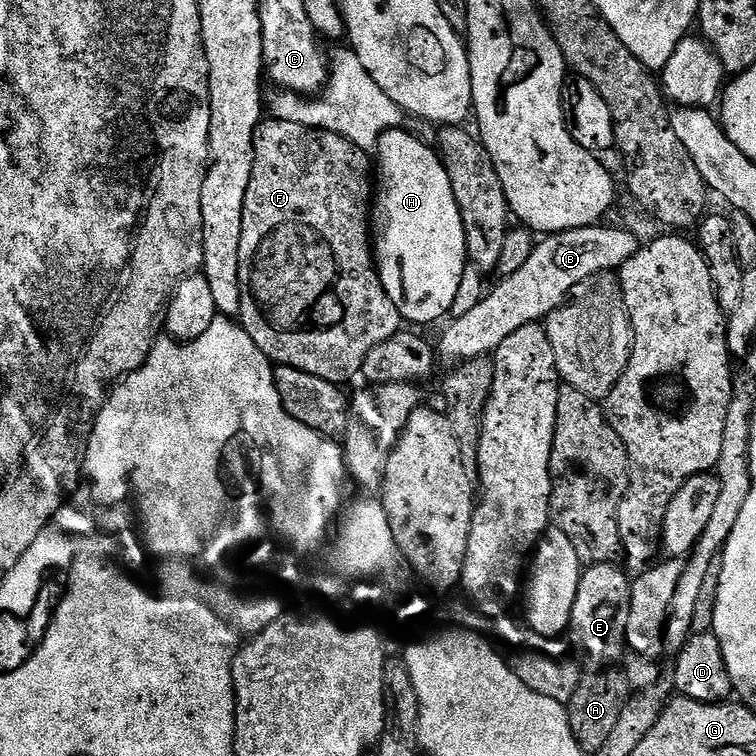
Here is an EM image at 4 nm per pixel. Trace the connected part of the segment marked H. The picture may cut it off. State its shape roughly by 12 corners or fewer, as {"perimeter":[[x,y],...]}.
{"perimeter":[[376,143],[376,273],[401,321],[454,306],[466,230],[439,151]]}

